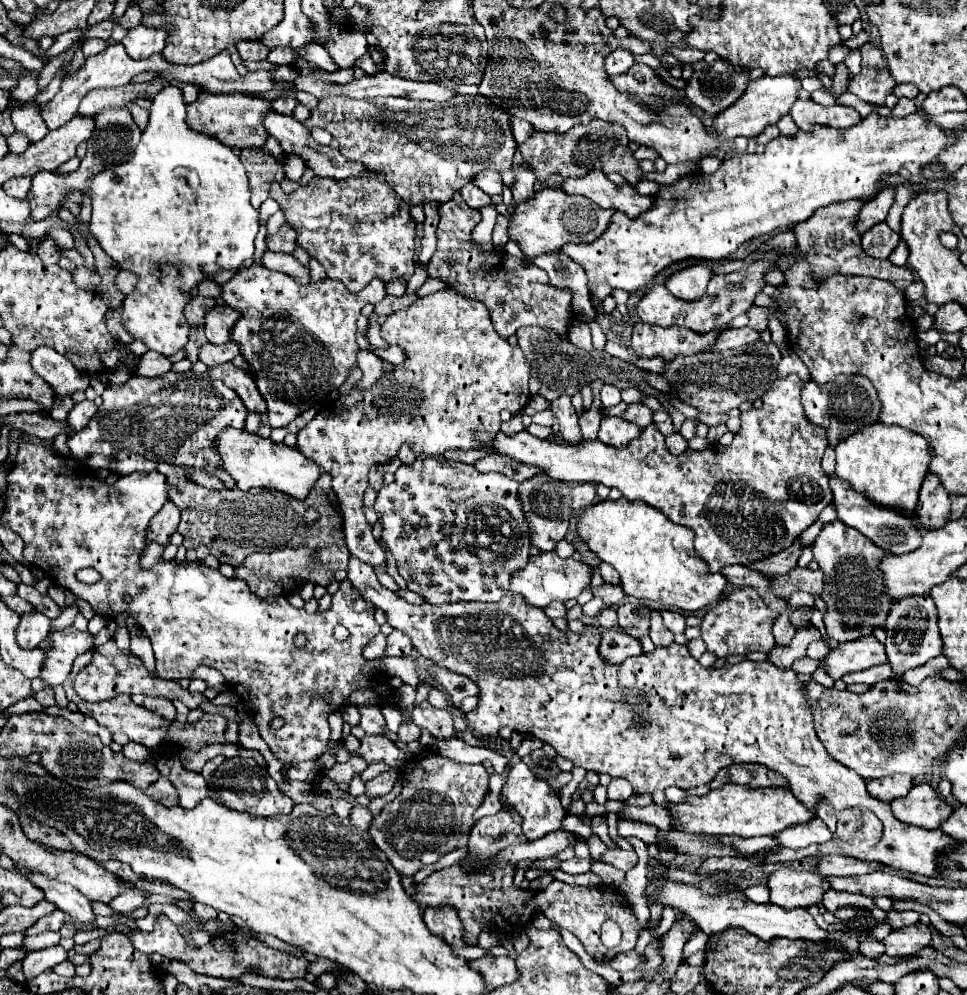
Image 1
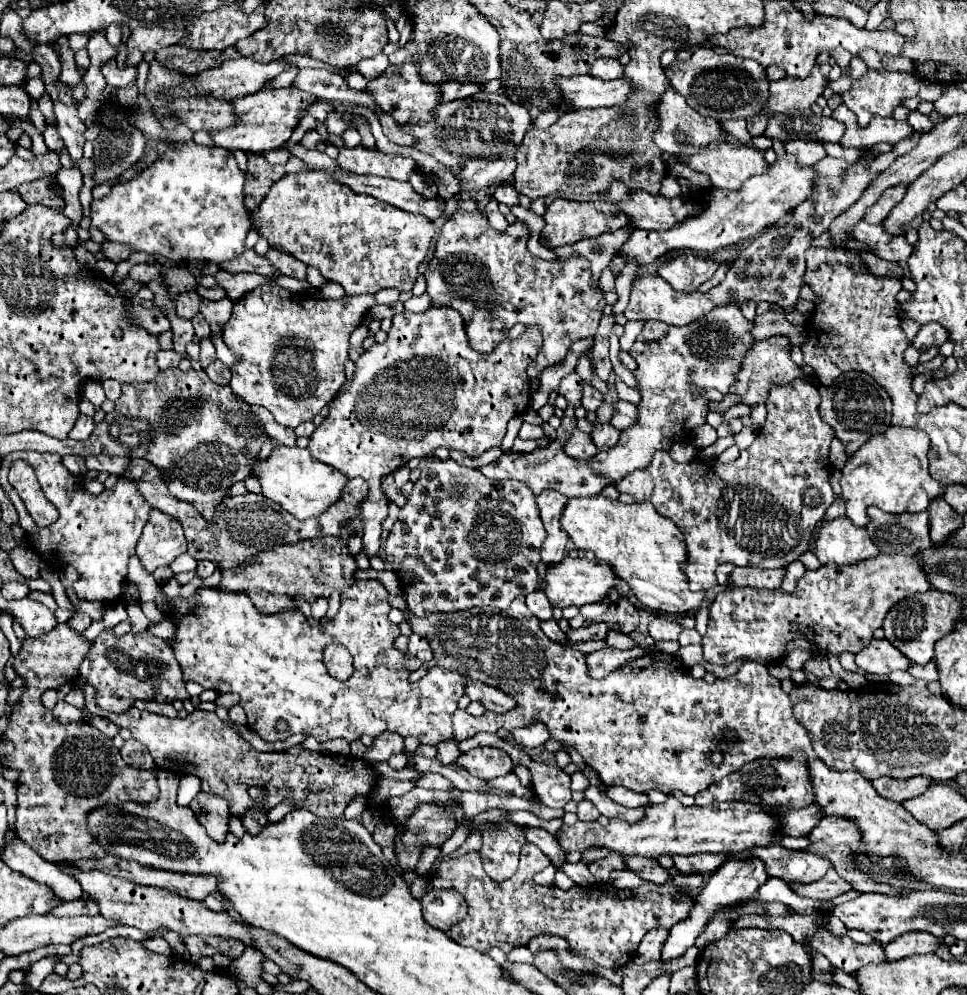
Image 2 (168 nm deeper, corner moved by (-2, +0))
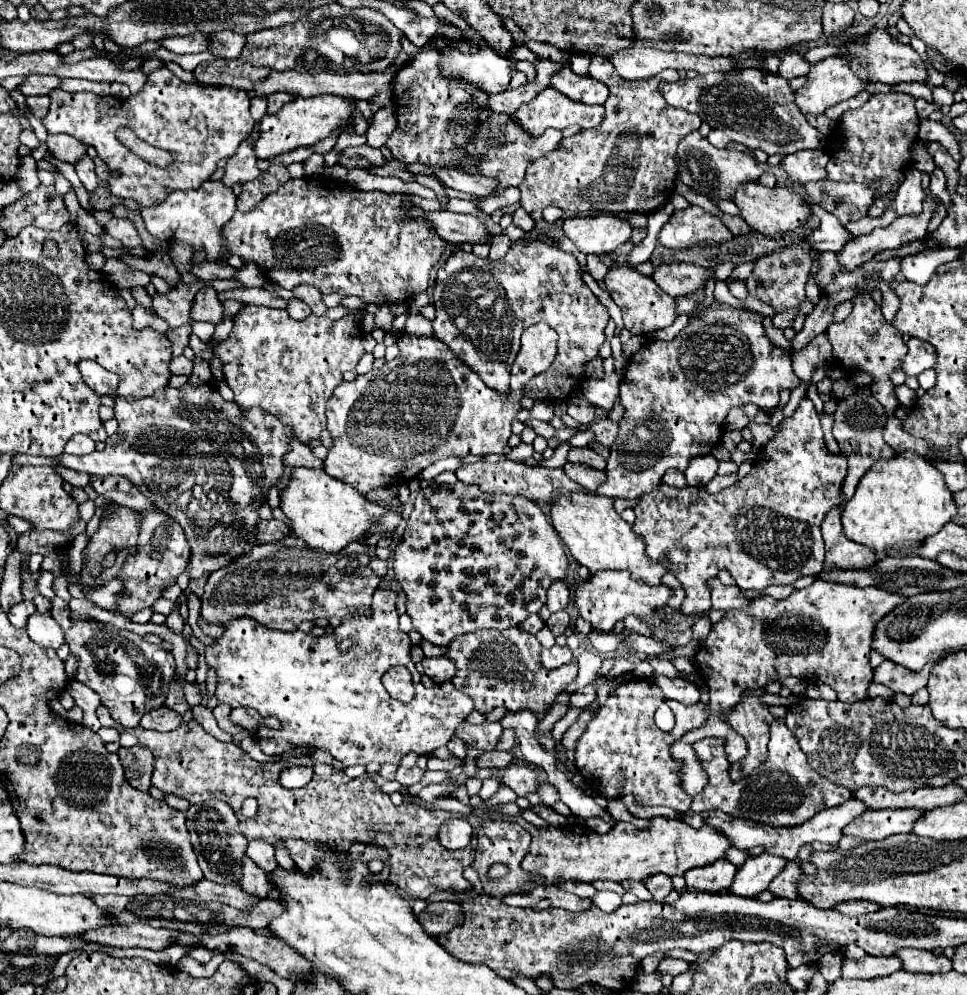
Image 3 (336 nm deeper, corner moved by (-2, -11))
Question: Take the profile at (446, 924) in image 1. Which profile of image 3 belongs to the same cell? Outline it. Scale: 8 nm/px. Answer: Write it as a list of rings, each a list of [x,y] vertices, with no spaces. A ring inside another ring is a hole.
[[[431,903],[427,905],[421,915],[417,917],[419,923],[423,921],[423,929],[429,935],[441,935],[445,931],[455,929],[463,921],[461,907],[457,903]]]

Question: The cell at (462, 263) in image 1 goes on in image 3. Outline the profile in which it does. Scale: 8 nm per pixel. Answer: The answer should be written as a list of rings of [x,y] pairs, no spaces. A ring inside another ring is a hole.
[[[513,243],[501,261],[481,259],[473,253],[455,249],[441,271],[437,271],[433,305],[437,309],[433,321],[435,337],[441,339],[469,369],[481,375],[487,387],[501,395],[511,391],[509,375],[521,333],[537,321],[551,325],[559,333],[559,357],[555,357],[547,373],[535,377],[531,389],[523,391],[525,397],[551,403],[579,393],[585,365],[603,345],[603,331],[609,321],[607,309],[583,283],[575,255],[557,249],[553,243],[533,243],[533,247]]]

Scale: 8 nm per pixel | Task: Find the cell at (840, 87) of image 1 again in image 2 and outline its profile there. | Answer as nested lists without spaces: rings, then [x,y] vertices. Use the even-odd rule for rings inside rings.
[[[841,104],[837,110],[833,110],[833,118],[841,120],[847,124],[847,134],[841,138],[843,148],[861,148],[861,146],[875,146],[879,142],[889,142],[897,144],[899,140],[907,138],[913,128],[907,122],[897,122],[893,118],[882,118],[875,115],[865,128],[859,128],[859,122],[855,120],[857,116]]]

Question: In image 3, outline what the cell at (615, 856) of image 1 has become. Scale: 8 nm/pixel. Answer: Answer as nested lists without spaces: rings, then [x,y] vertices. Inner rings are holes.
[[[653,875],[653,879],[647,879],[645,881],[645,887],[653,893],[653,899],[655,901],[663,901],[673,891],[671,879],[665,877],[665,875]]]

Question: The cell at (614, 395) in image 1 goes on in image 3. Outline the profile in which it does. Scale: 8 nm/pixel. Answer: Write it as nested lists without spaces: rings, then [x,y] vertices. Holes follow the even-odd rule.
[[[609,373],[603,377],[587,379],[583,383],[583,395],[597,407],[611,411],[615,401],[619,399],[619,385],[621,385],[623,375],[619,373]]]

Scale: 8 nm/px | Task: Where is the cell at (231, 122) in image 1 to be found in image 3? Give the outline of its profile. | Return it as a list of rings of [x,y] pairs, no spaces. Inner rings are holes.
[[[317,95],[317,97],[295,97],[293,101],[285,103],[277,115],[265,115],[261,119],[261,137],[255,143],[257,159],[267,159],[271,155],[289,153],[297,147],[313,147],[321,139],[329,137],[333,131],[341,127],[353,125],[353,105],[351,99],[339,95]]]

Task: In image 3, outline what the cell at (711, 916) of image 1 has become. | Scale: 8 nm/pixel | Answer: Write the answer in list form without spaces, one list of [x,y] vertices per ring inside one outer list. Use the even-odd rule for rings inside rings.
[[[865,955],[861,961],[843,961],[843,977],[845,979],[873,979],[873,977],[887,977],[895,971],[903,969],[901,959],[895,955],[889,959],[877,959],[871,955]]]

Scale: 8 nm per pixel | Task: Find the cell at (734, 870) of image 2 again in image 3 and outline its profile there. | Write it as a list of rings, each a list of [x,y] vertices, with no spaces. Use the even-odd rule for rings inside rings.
[[[763,853],[757,859],[749,859],[743,867],[739,867],[733,887],[729,893],[739,897],[755,897],[759,891],[765,891],[767,885],[785,869],[785,859]]]

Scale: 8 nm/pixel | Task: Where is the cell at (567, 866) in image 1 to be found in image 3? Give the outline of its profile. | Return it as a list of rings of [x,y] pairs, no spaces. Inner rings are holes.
[[[621,883],[625,887],[625,891],[635,893],[641,901],[653,901],[653,895],[647,891],[647,887],[643,883]]]

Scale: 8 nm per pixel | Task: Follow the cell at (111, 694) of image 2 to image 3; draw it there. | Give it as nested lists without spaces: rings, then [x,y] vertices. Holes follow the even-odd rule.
[[[87,619],[75,621],[65,633],[65,639],[71,655],[79,659],[75,679],[101,697],[101,703],[111,711],[117,723],[123,727],[137,727],[145,711],[163,707],[175,673],[175,659],[161,645],[147,643],[131,631]]]

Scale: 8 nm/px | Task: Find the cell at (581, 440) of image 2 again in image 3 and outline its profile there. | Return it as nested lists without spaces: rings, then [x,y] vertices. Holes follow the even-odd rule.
[[[565,465],[563,471],[569,475],[569,479],[579,483],[589,493],[595,493],[597,487],[601,483],[605,483],[605,479],[607,479],[607,475],[603,471],[593,471],[591,467],[581,467],[581,465]]]

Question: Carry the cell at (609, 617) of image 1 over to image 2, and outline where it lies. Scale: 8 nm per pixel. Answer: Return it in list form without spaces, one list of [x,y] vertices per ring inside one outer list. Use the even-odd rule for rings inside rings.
[[[593,622],[589,626],[581,626],[577,630],[569,630],[567,632],[567,638],[569,642],[575,642],[575,640],[603,640],[607,634],[607,624],[603,622]]]

